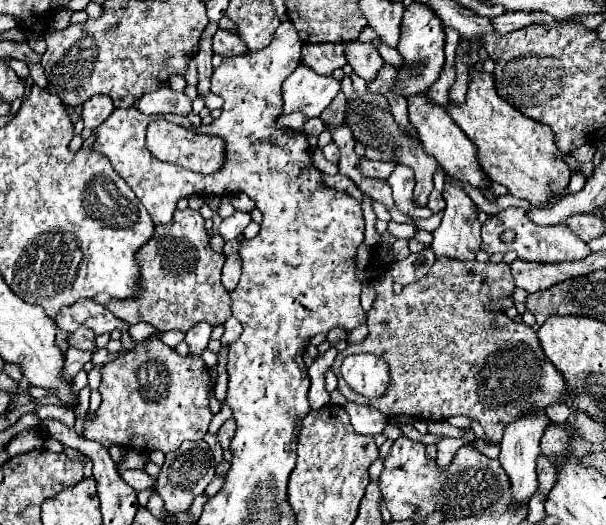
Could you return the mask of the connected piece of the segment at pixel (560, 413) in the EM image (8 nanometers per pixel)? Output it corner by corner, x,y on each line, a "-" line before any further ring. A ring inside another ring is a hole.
546,407
546,415
554,423
566,423
568,415
570,415
570,409
568,407

